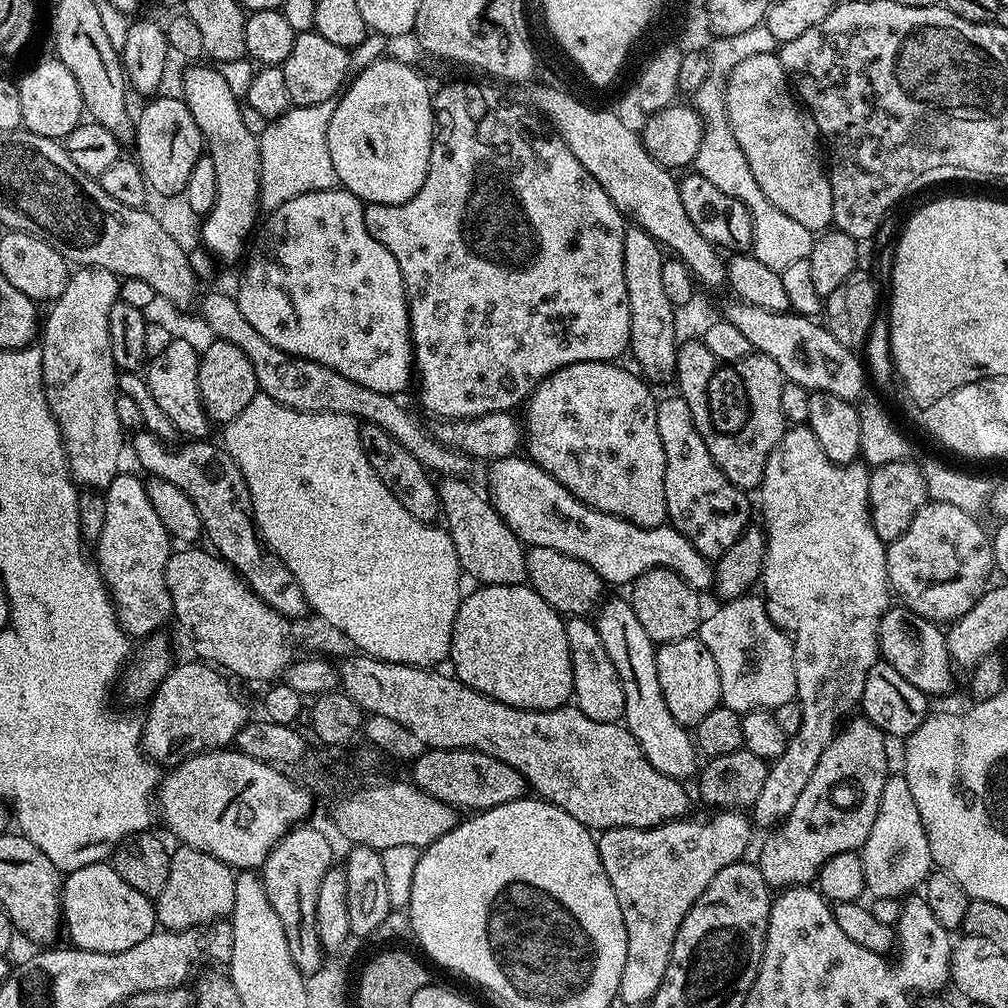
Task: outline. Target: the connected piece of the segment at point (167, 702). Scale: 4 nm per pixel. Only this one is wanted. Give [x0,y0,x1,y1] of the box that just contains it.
[140,663,250,766]

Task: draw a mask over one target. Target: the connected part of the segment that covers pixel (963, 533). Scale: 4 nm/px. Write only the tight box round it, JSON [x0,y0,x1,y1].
[887,501,994,622]

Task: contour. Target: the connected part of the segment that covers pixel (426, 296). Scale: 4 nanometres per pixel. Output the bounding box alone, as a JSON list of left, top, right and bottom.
[364,80,630,420]

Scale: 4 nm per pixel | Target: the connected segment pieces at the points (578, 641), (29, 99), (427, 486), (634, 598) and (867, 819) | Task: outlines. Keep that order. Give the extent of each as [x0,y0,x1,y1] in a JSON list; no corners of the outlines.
[[564,618,626,723],[18,58,86,141],[359,423,442,524],[630,568,702,645],[756,716,890,889]]

